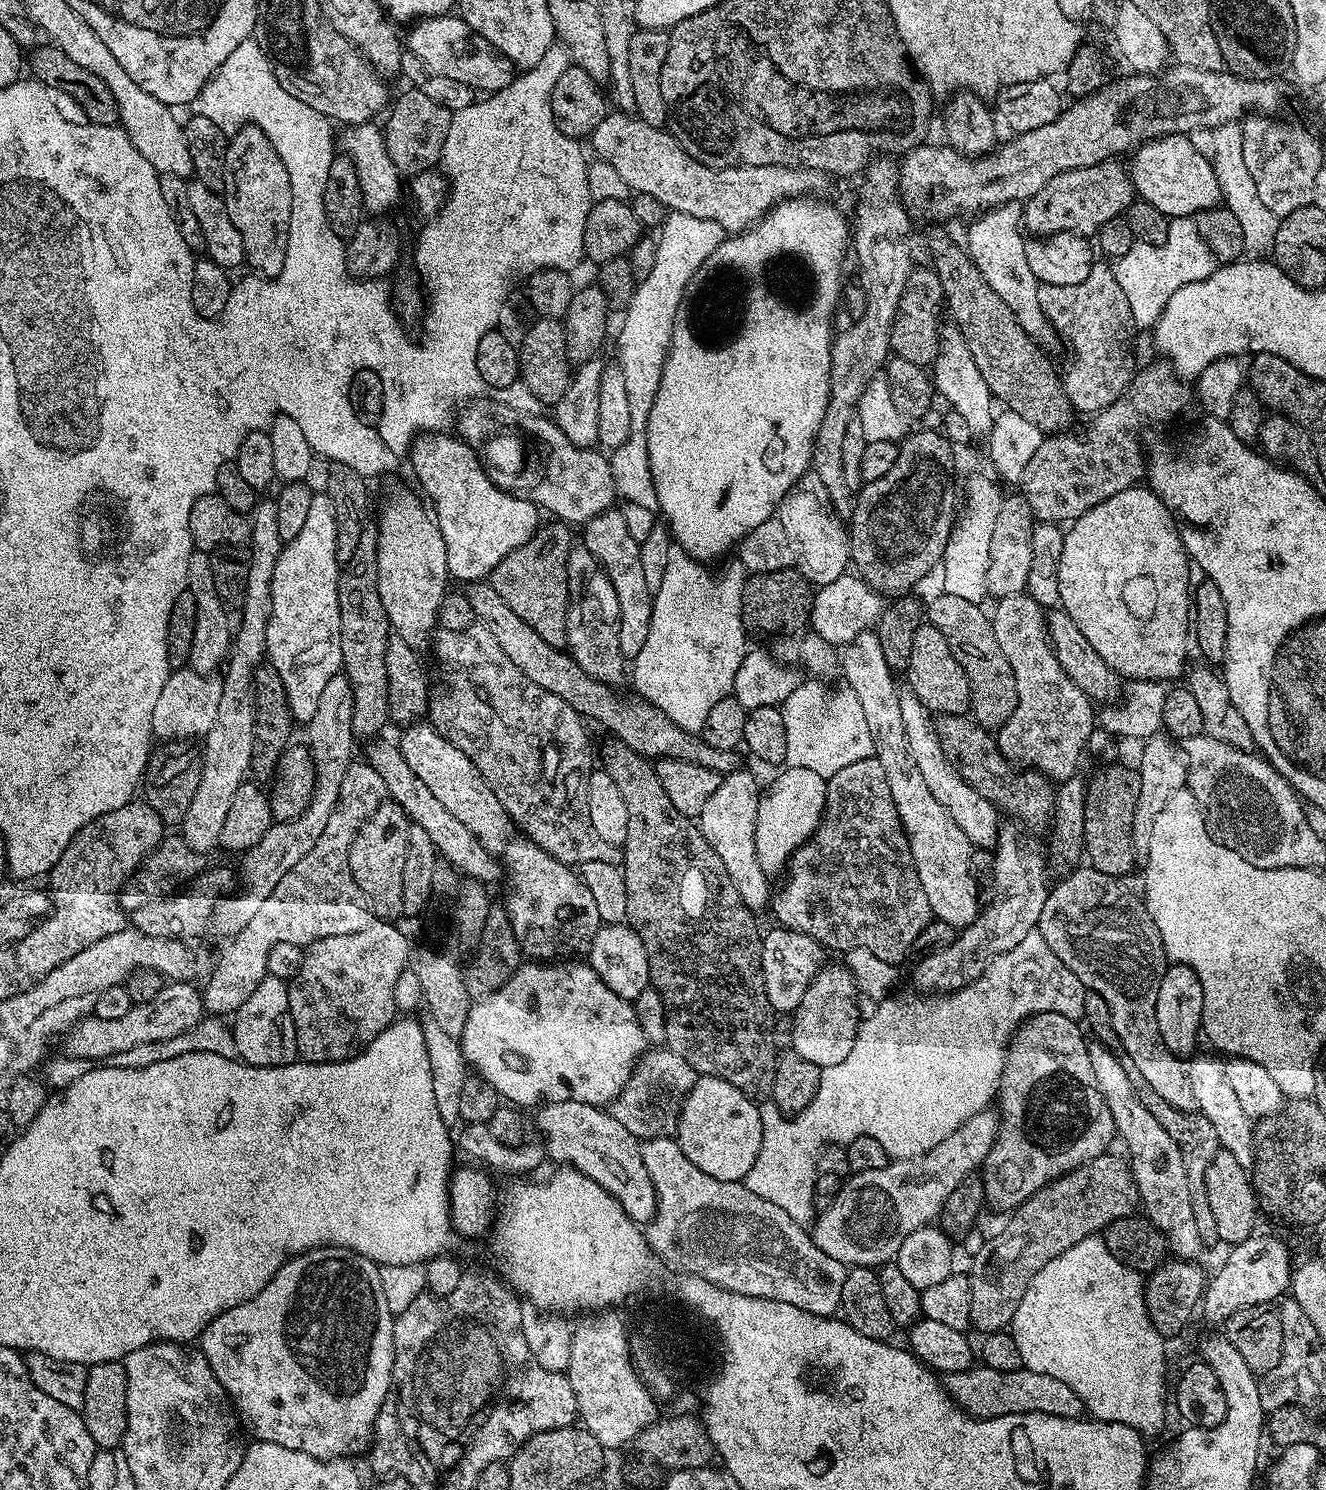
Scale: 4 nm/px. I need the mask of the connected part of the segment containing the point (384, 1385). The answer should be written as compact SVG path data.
M339 1246L311 1248L301 1256L291 1257L272 1275L270 1282L266 1282L264 1289L253 1300L242 1302L242 1306L234 1306L214 1318L214 1322L210 1322L210 1326L206 1326L206 1330L198 1337L198 1347L210 1370L214 1370L214 1378L218 1378L218 1382L226 1390L243 1427L247 1431L249 1428L256 1440L274 1442L278 1446L286 1446L286 1450L310 1454L315 1460L356 1458L359 1452L364 1454L369 1451L375 1420L387 1391L390 1390L394 1366L394 1314L390 1306L386 1306L384 1278L373 1260L367 1260L362 1254Z

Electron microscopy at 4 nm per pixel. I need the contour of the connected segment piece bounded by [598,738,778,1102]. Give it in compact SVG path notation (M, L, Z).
M608 738L608 741L598 748L598 756L604 759L602 771L610 774L614 778L614 786L618 786L618 791L622 793L622 799L626 802L626 842L622 845L622 871L626 882L626 914L627 925L633 928L642 940L642 946L646 946L646 958L650 966L648 979L651 987L658 990L658 994L664 1003L664 1017L666 1018L666 1038L664 1044L666 1048L678 1054L681 1058L686 1058L686 1062L693 1067L694 1071L700 1076L717 1076L730 1086L738 1086L742 1094L746 1094L757 1102L771 1097L772 1087L774 1086L774 1074L776 1073L776 1040L778 1041L778 1020L774 1015L770 1002L766 998L764 989L764 975L762 974L762 962L760 961L760 941L762 939L761 929L756 929L757 917L742 902L738 890L734 890L734 882L730 882L730 874L726 874L726 866L722 866L722 858L714 854L710 842L700 832L700 825L695 819L683 816L670 802L666 789L662 787L662 782L656 773L656 765L651 759L626 746L626 742L615 738Z

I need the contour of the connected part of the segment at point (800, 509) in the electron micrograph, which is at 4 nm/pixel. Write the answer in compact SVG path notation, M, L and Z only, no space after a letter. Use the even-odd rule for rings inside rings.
M809 470L803 472L798 478L796 485L784 495L782 502L778 505L778 518L796 551L795 567L807 578L809 584L813 586L829 584L834 582L834 578L843 576L849 571L852 554L850 532L845 521L841 520L832 508L830 494L826 494L826 485L818 479L816 472Z

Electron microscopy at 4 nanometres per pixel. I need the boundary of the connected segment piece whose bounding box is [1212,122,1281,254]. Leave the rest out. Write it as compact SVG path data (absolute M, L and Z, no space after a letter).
M1233 122L1215 128L1217 138L1217 154L1212 160L1212 169L1218 178L1218 186L1222 197L1223 207L1238 218L1242 225L1242 242L1244 251L1248 254L1268 254L1274 246L1274 234L1278 234L1281 217L1276 216L1258 198L1258 186L1254 186L1254 178L1250 178L1250 170L1246 170L1246 158L1242 158L1243 127Z

